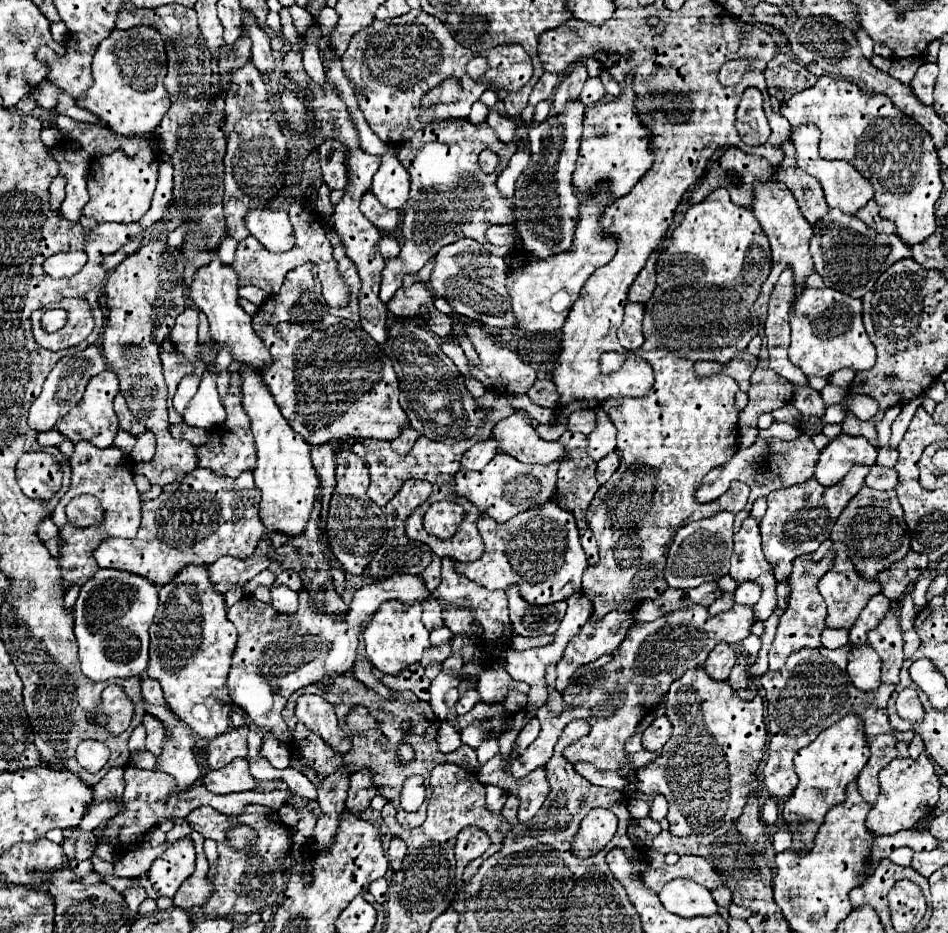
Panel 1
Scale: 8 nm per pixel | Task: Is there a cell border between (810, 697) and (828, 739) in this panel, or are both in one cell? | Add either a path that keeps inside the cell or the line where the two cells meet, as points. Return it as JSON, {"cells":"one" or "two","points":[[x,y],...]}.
{"cells":"two","points":[[802,748],[814,742],[823,730],[830,728],[848,715]]}

